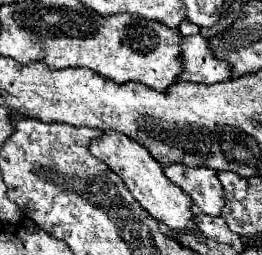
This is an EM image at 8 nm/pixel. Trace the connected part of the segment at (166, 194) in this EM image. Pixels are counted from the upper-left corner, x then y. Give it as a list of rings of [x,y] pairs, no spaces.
[[[104,132],[104,138],[92,140],[90,152],[92,152],[92,156],[96,156],[98,160],[102,160],[112,172],[116,172],[124,180],[124,184],[130,190],[130,194],[158,222],[164,222],[172,230],[194,228],[194,224],[192,224],[192,200],[190,200],[190,196],[184,190],[176,188],[176,184],[172,184],[164,176],[162,166],[156,164],[156,160],[152,160],[150,152],[144,146],[136,144],[136,140],[128,140],[128,136],[124,136],[122,132]]]

